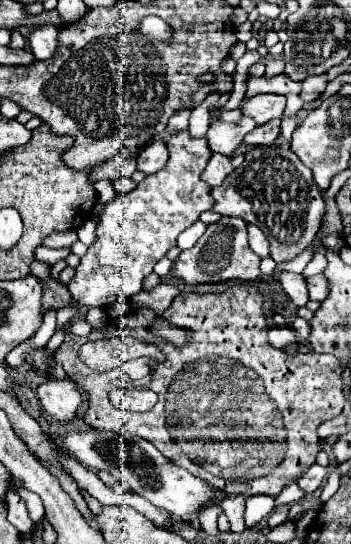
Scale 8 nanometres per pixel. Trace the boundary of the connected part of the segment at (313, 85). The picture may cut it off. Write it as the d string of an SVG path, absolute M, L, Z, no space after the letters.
M317 75L317 77L307 77L303 81L303 89L301 89L301 99L305 103L317 99L323 91L325 91L325 85L327 85L329 77L327 75Z

